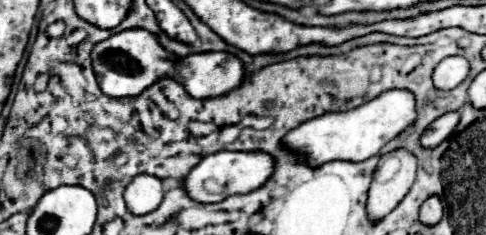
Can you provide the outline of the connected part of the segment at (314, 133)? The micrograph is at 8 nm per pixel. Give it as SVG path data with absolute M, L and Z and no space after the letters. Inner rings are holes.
M392 89L352 111L326 113L322 117L306 121L288 133L284 137L284 143L290 145L294 151L308 153L312 165L322 165L334 159L364 161L376 155L390 139L394 139L414 121L416 121L414 95L406 89Z

